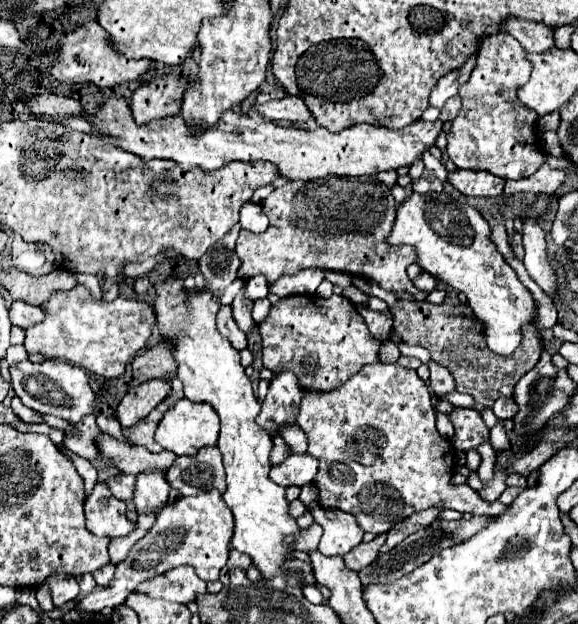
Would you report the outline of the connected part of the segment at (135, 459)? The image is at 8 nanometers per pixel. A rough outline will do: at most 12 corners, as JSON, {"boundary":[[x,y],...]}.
{"boundary":[[99,436],[99,448],[123,474],[137,476],[147,468],[167,470],[177,458],[163,450]]}

